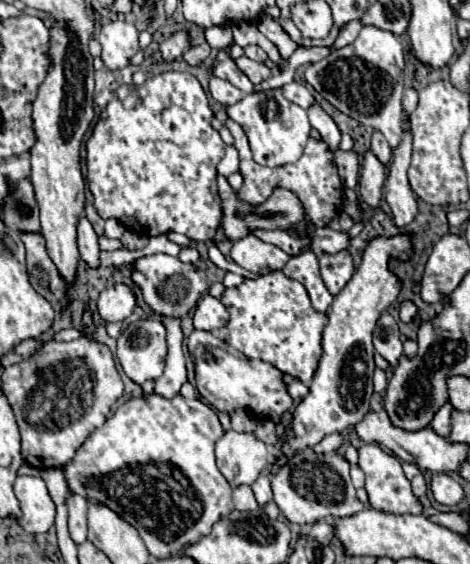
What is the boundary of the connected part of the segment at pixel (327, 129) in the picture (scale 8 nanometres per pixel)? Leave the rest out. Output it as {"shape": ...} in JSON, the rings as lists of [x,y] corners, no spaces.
{"shape":[[[312,104],[312,106],[308,108],[308,118],[310,118],[312,128],[316,128],[316,130],[320,132],[320,136],[322,136],[322,140],[328,144],[328,148],[330,148],[332,152],[336,152],[338,146],[340,146],[340,140],[342,140],[342,134],[340,134],[340,130],[338,130],[336,122],[322,110],[320,104]]]}

